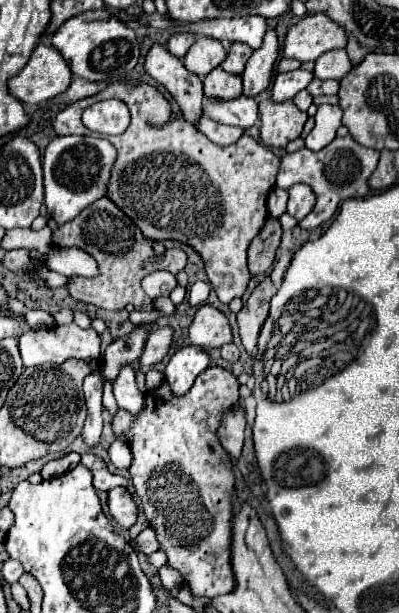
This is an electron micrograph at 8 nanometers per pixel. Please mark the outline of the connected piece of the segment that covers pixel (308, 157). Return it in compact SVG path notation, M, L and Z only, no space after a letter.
M349 135L347 137L335 137L325 149L321 149L317 153L309 151L305 147L295 151L295 153L287 153L281 159L281 171L277 175L277 187L289 189L295 183L305 183L305 185L309 185L315 191L317 205L315 205L313 213L299 221L301 229L313 231L321 223L327 223L337 213L339 205L345 199L367 197L371 193L369 185L367 185L367 179L375 171L377 161L379 161L379 153L375 149L361 147Z

